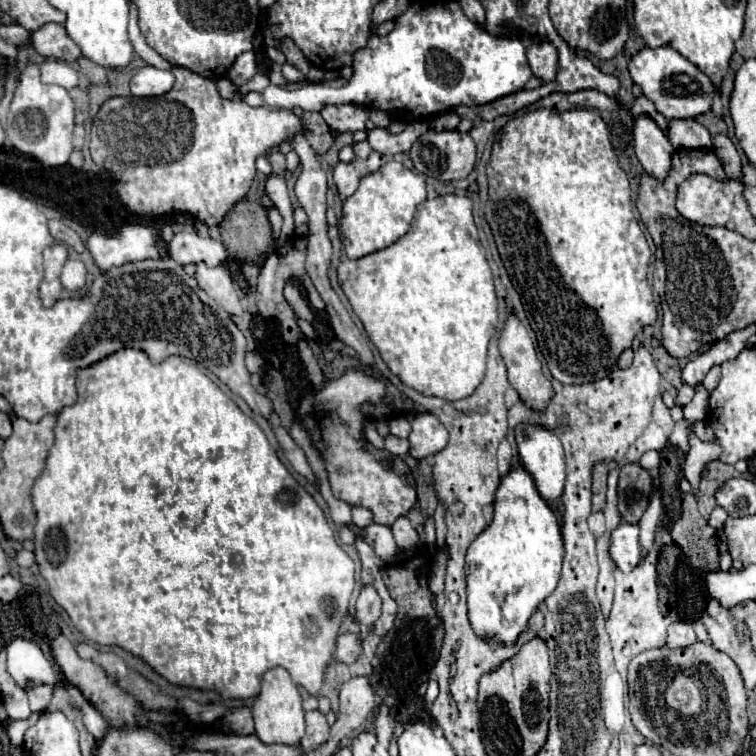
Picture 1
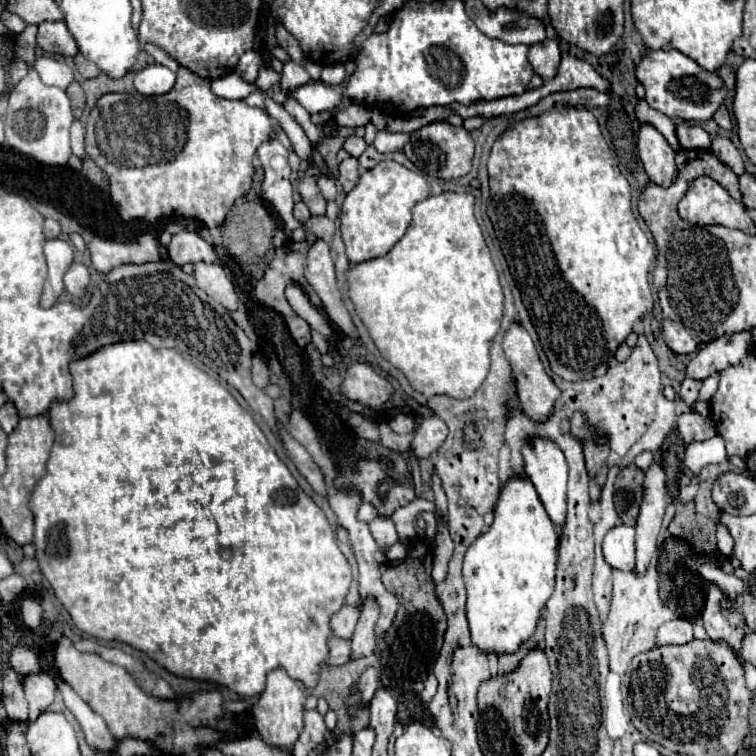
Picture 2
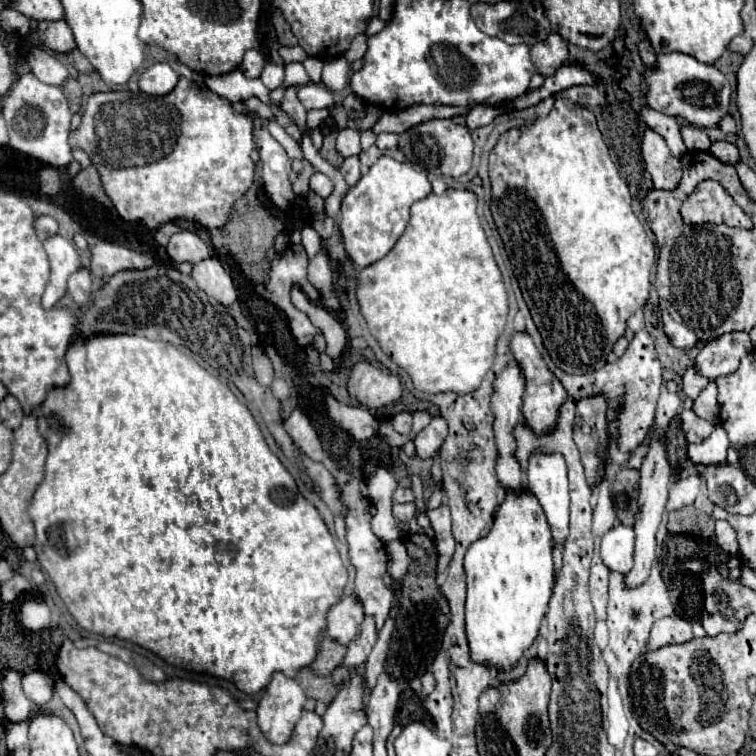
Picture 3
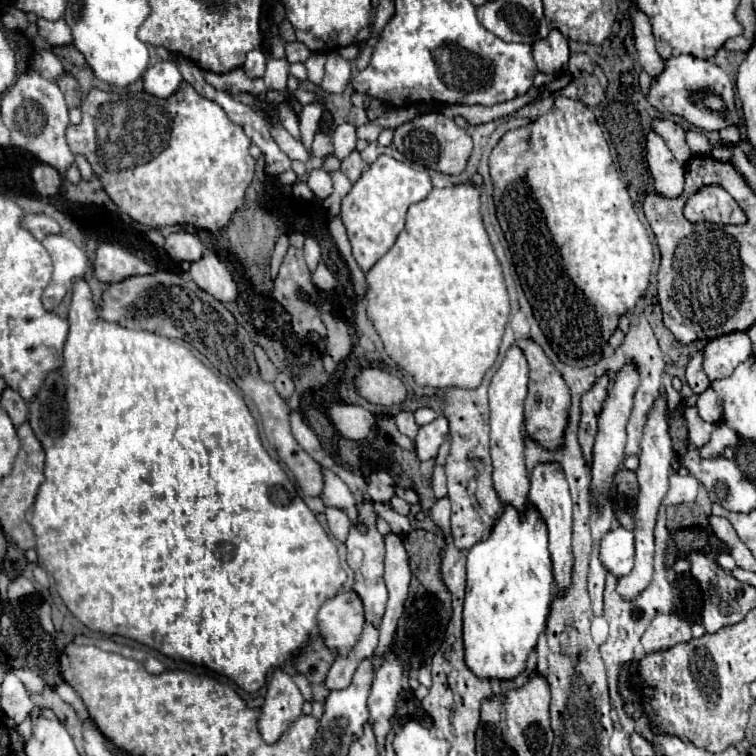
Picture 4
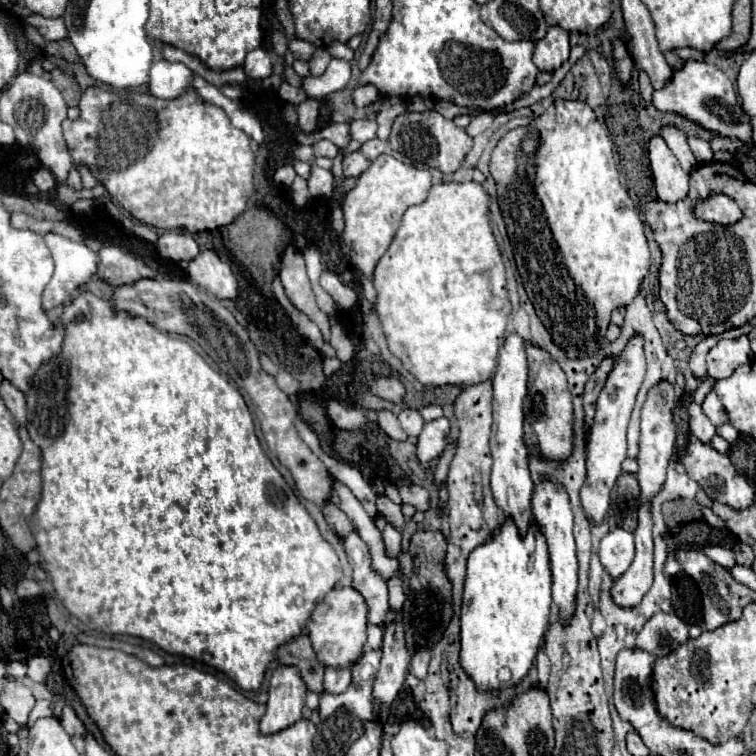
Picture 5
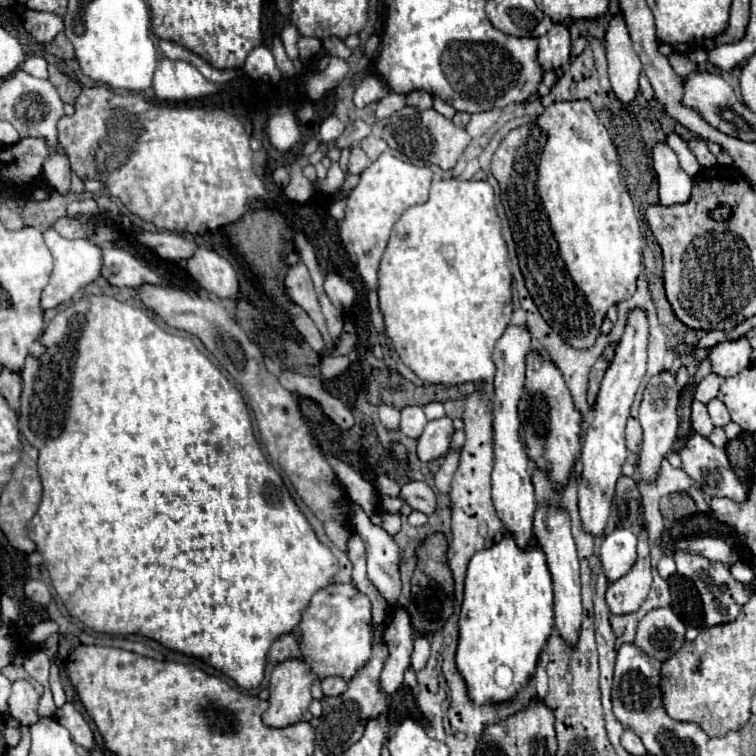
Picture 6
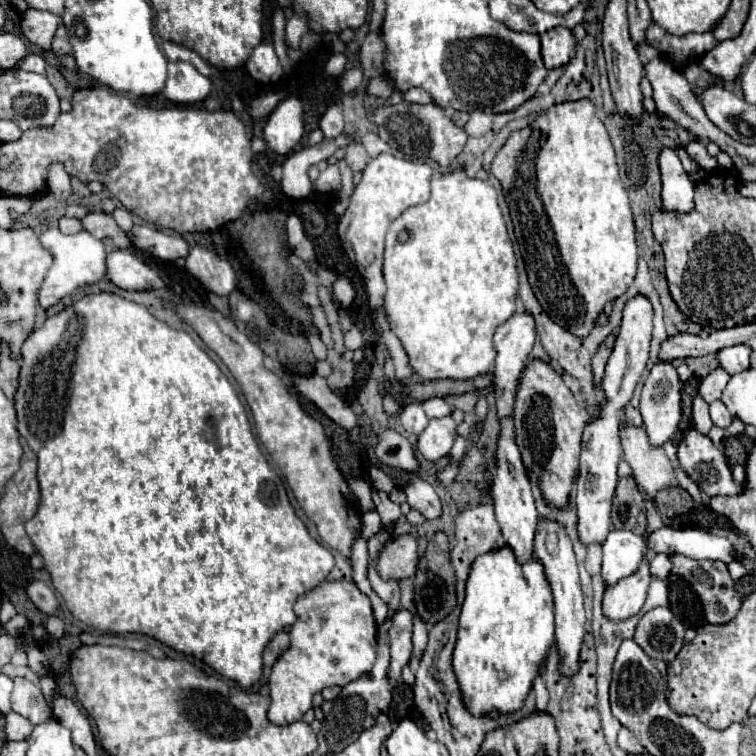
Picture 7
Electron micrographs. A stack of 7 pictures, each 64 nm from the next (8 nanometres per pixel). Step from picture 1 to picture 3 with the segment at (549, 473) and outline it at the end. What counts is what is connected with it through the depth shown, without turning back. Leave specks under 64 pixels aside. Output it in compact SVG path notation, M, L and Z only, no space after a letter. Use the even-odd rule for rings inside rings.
M534 454L526 474L526 488L536 496L548 518L554 544L566 544L570 498L564 458L560 454Z

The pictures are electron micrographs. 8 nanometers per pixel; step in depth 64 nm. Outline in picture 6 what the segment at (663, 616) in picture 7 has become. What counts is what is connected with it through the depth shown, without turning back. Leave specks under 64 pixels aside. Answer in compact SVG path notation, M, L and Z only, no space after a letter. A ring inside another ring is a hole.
M656 608L640 620L634 644L648 656L666 662L684 644L684 632L686 626L672 612L672 608Z

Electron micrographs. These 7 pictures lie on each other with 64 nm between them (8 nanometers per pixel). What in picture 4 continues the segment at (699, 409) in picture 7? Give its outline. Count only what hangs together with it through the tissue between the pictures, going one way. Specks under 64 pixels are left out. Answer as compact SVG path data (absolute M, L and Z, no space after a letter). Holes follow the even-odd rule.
M696 406L686 408L684 416L686 416L686 422L688 422L688 438L690 438L690 442L692 442L694 446L698 446L698 448L704 446L704 444L708 444L714 426L712 426L710 422L706 422L706 420L700 418Z

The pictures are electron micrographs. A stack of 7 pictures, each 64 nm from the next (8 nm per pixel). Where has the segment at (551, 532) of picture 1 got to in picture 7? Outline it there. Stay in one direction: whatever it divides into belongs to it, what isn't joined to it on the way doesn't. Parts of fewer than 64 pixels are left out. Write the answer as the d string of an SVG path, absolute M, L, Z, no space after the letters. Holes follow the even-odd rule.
M508 546L482 554L472 564L466 582L466 600L462 604L458 640L452 656L454 674L460 686L462 702L472 716L488 716L492 710L498 714L512 714L524 706L534 678L540 674L544 660L554 644L554 604L552 592L538 560L518 564Z

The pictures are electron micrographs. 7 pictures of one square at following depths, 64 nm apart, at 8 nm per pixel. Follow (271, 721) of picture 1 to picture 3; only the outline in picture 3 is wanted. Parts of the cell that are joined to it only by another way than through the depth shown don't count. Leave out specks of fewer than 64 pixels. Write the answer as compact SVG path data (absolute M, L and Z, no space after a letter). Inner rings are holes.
M274 672L258 704L258 726L270 744L284 744L302 714L306 696L296 680Z

